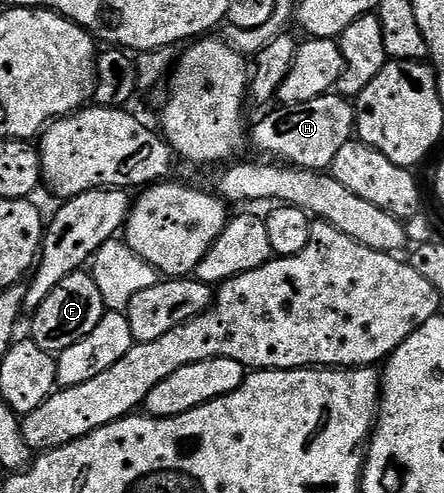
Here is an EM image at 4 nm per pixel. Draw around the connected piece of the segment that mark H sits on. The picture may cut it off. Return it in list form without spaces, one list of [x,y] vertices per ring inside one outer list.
[[[328,94],[321,98],[313,98],[313,102],[304,104],[289,104],[276,107],[276,112],[271,112],[255,128],[255,144],[263,152],[268,152],[268,157],[278,158],[288,165],[296,168],[310,168],[312,170],[330,169],[333,158],[337,158],[337,150],[345,146],[356,135],[355,106],[348,97],[338,94]]]

